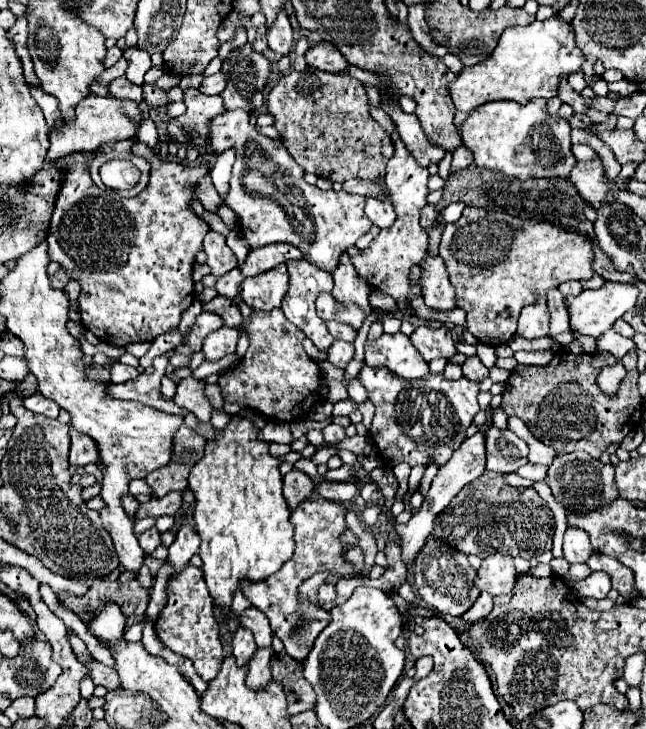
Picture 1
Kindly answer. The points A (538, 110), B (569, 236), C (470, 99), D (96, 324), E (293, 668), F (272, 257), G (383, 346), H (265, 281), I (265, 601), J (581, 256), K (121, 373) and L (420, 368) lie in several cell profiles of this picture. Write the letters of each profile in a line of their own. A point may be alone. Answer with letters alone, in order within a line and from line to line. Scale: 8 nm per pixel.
A
B J
C
D
E
F
G L
H
I
K

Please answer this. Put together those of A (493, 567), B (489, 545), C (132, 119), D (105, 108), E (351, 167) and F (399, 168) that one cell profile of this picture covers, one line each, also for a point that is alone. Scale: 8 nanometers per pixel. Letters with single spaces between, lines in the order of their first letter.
A
B
C D
E
F

